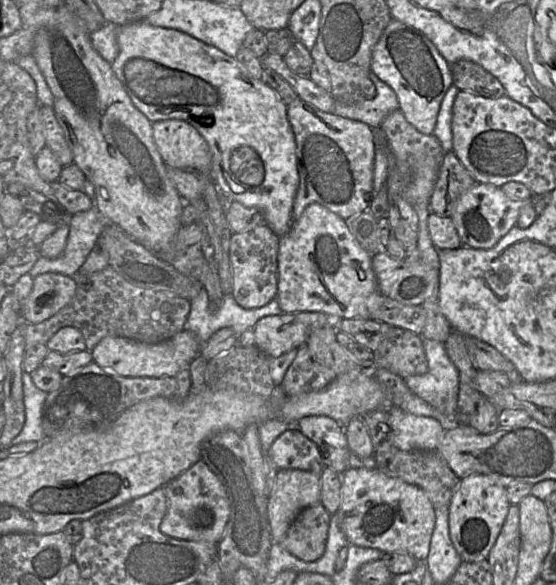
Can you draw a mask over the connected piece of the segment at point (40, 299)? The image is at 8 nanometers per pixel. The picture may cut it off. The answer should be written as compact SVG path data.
M55 272L39 274L22 302L22 320L37 324L50 318L72 300L75 290L76 281L72 276Z

